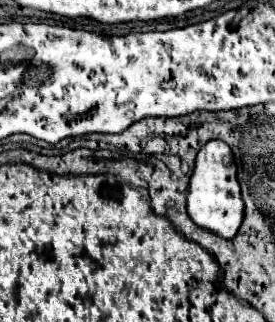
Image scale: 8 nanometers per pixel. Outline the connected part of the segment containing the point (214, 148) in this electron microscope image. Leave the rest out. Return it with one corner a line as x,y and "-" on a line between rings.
214,139
208,141
196,155
196,167
190,177
188,187
188,203
186,203
190,219
208,231
214,231
216,235
224,239
234,239
238,233
242,221
244,221
244,201
240,197
240,185
236,179
236,163
232,149

